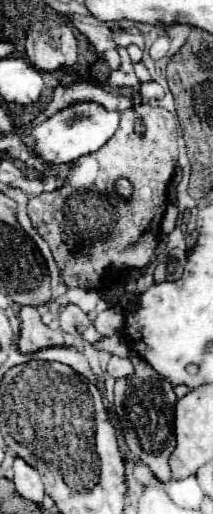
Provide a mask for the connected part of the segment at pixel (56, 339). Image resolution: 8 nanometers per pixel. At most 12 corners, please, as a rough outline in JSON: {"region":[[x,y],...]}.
{"region":[[21,307],[19,349],[35,353],[63,345],[63,333],[39,321],[35,307]]}

